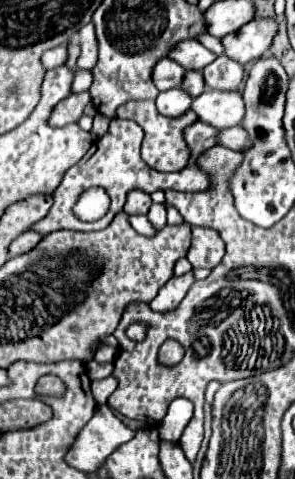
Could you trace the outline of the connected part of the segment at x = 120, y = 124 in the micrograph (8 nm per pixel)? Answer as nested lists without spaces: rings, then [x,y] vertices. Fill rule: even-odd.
[[[115,118],[110,121],[109,131],[107,135],[103,135],[103,139],[95,141],[91,145],[91,149],[87,151],[87,155],[69,169],[58,188],[54,192],[54,203],[51,207],[51,213],[39,221],[39,225],[33,225],[31,229],[39,229],[43,235],[51,233],[51,231],[59,231],[59,229],[75,229],[75,231],[99,231],[105,229],[113,217],[123,209],[127,193],[133,189],[145,191],[145,193],[153,193],[153,191],[165,191],[165,189],[175,189],[175,191],[207,191],[211,187],[211,177],[209,173],[205,173],[199,165],[197,159],[211,147],[219,145],[217,143],[219,137],[219,129],[205,125],[201,121],[197,121],[195,125],[185,129],[185,141],[187,145],[191,145],[191,165],[187,165],[187,169],[179,171],[179,173],[159,173],[155,169],[151,169],[139,153],[141,147],[141,139],[143,139],[143,129],[139,129],[139,125],[135,125],[133,120],[125,120]],[[89,187],[103,187],[107,191],[107,195],[111,197],[111,207],[107,211],[105,217],[101,217],[99,221],[93,223],[83,223],[75,217],[73,213],[73,205],[77,203],[79,195],[89,189]]]

